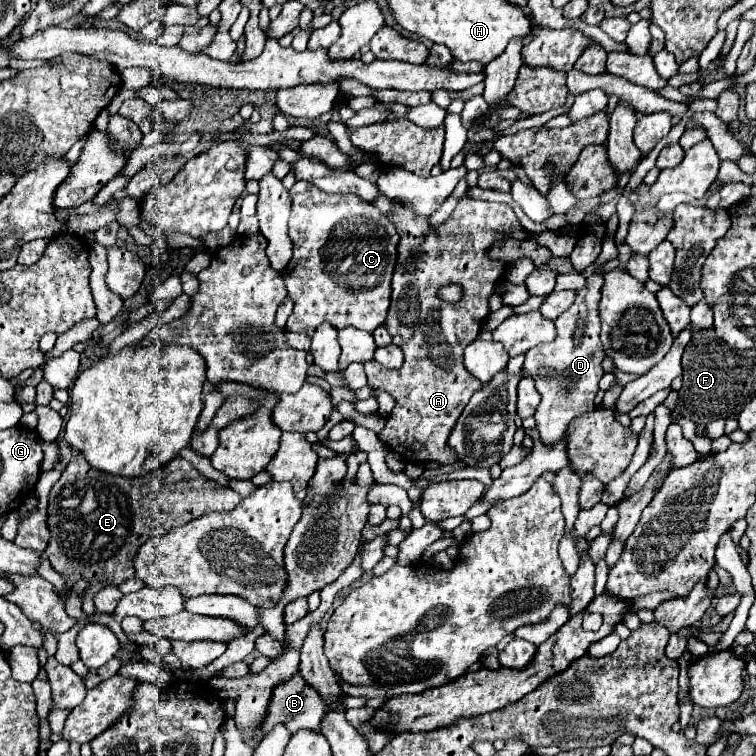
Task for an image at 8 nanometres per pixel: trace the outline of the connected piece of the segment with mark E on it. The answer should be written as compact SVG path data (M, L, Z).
M78 453L54 483L48 499L46 523L52 537L44 553L54 571L64 575L67 581L67 590L60 596L65 600L80 579L88 581L88 587L96 583L120 585L128 581L134 577L132 559L142 543L166 535L190 519L214 511L232 511L240 499L236 491L206 479L182 457L164 463L164 467L158 467L152 475L124 479L88 467L84 455Z

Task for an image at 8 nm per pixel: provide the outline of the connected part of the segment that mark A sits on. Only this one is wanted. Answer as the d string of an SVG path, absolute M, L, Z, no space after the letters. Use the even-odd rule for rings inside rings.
M468 193L460 199L456 209L450 213L450 217L436 227L430 225L430 217L416 215L416 211L412 213L412 207L400 207L400 203L394 203L394 209L388 213L388 217L396 225L400 243L398 243L396 273L392 277L392 303L384 327L392 335L392 343L404 351L404 363L400 369L386 369L376 361L364 363L368 385L374 389L388 391L396 401L396 407L392 409L390 417L386 419L386 427L380 433L380 441L386 443L390 449L398 451L406 461L438 461L442 465L454 463L456 455L446 443L448 435L456 425L460 411L468 405L472 393L482 387L482 383L476 377L472 377L462 363L464 347L478 337L482 321L490 313L488 297L494 293L496 285L500 283L508 267L506 261L490 259L488 251L492 245L504 241L506 237L524 241L528 239L530 233L520 225L510 205L478 201L468 197ZM444 283L460 283L464 287L464 295L458 303L450 305L436 297L438 289Z

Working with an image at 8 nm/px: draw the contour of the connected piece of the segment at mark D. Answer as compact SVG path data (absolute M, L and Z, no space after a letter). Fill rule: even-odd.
M602 265L594 267L594 271L586 277L586 285L576 291L576 299L572 307L568 307L554 323L558 329L558 337L552 343L540 343L526 353L524 371L536 381L536 389L540 393L540 403L536 407L534 419L536 429L544 443L556 443L566 433L572 419L594 409L594 395L598 391L598 381L602 379L602 359L604 349L600 343L600 303L602 289Z

